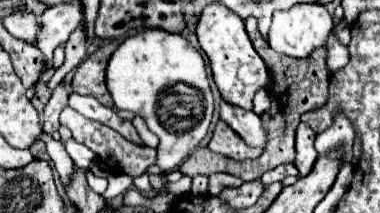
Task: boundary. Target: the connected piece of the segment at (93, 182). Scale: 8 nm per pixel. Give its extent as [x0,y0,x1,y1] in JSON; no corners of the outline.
[86,170,108,195]

